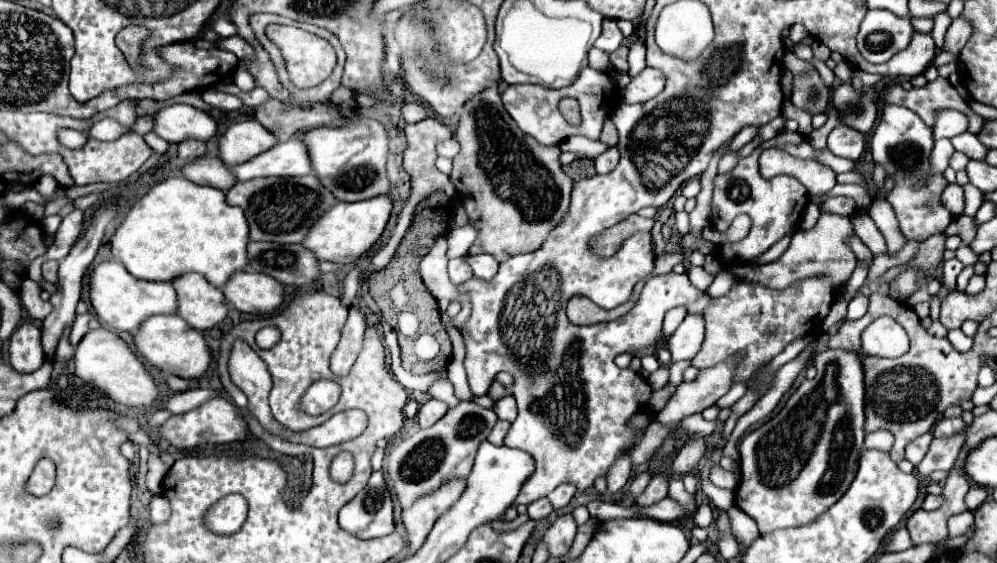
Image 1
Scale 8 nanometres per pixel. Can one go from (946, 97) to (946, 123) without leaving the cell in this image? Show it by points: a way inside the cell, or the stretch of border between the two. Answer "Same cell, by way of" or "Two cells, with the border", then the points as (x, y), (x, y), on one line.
Two cells, with the border (933, 127), (936, 124), (939, 112), (951, 109), (962, 112), (968, 118), (968, 131)

